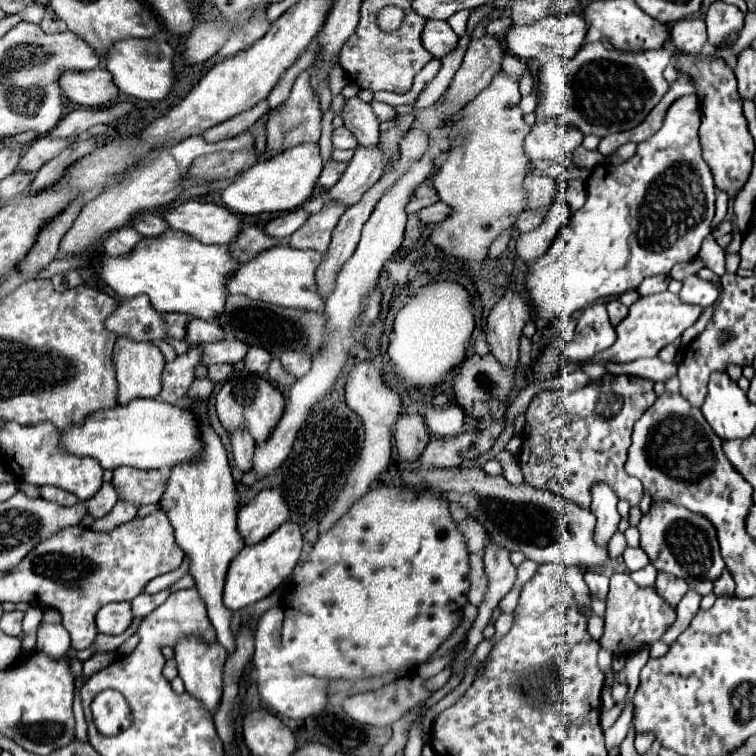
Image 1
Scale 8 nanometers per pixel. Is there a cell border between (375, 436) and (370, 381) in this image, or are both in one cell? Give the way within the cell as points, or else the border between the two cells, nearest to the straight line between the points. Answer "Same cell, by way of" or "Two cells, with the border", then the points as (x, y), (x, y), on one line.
Same cell, by way of (381, 409)

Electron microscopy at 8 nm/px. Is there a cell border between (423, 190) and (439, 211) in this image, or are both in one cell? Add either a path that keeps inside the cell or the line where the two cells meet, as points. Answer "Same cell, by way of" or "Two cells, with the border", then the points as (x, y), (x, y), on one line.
Two cells, with the border (416, 213), (420, 211), (420, 209), (424, 209), (424, 207), (433, 205), (435, 202), (438, 202), (439, 200)

